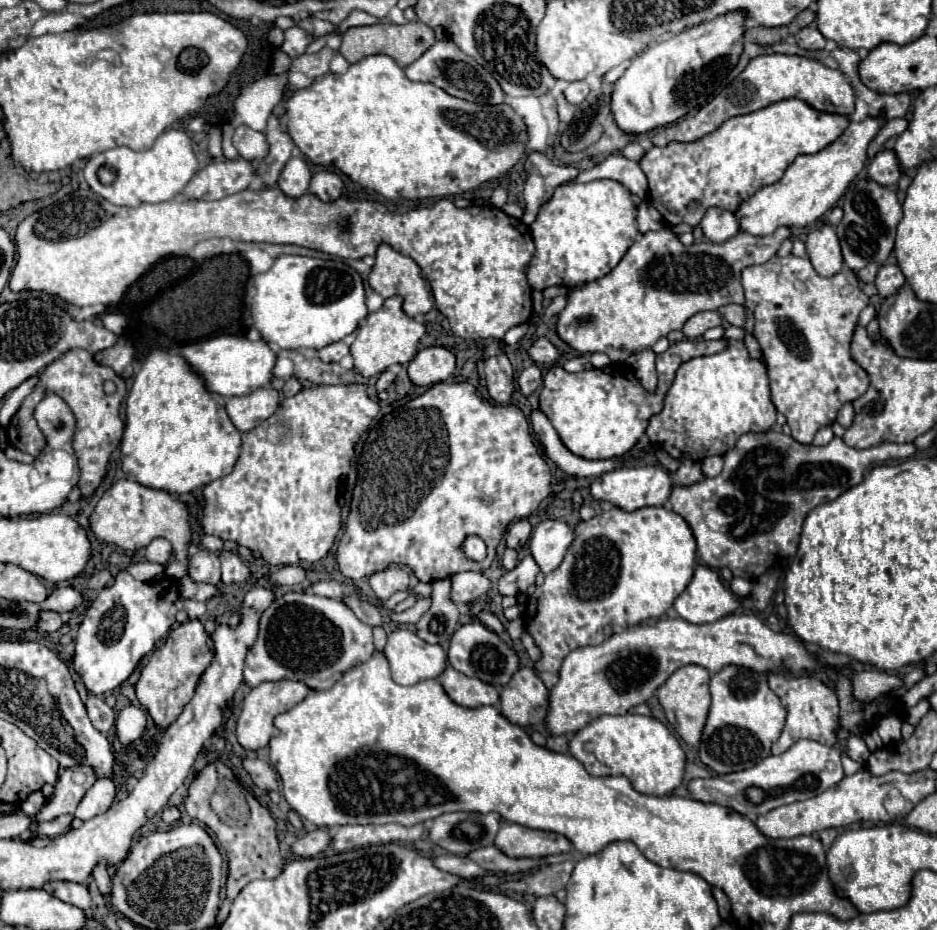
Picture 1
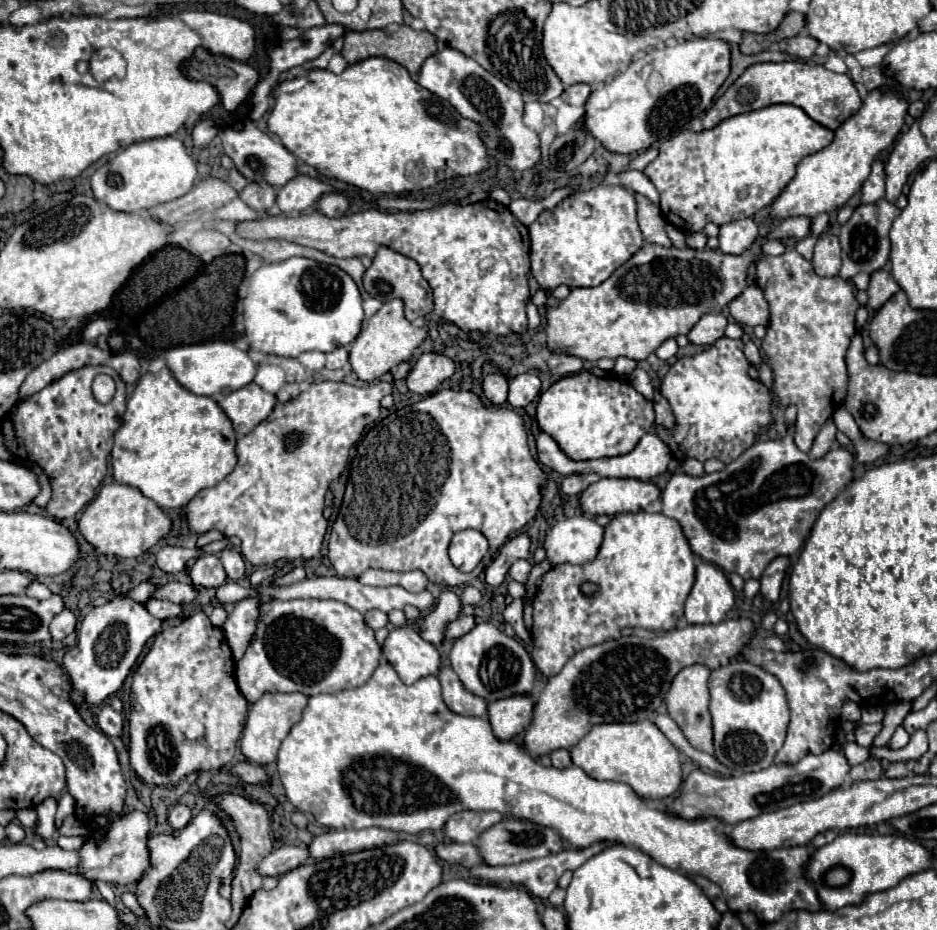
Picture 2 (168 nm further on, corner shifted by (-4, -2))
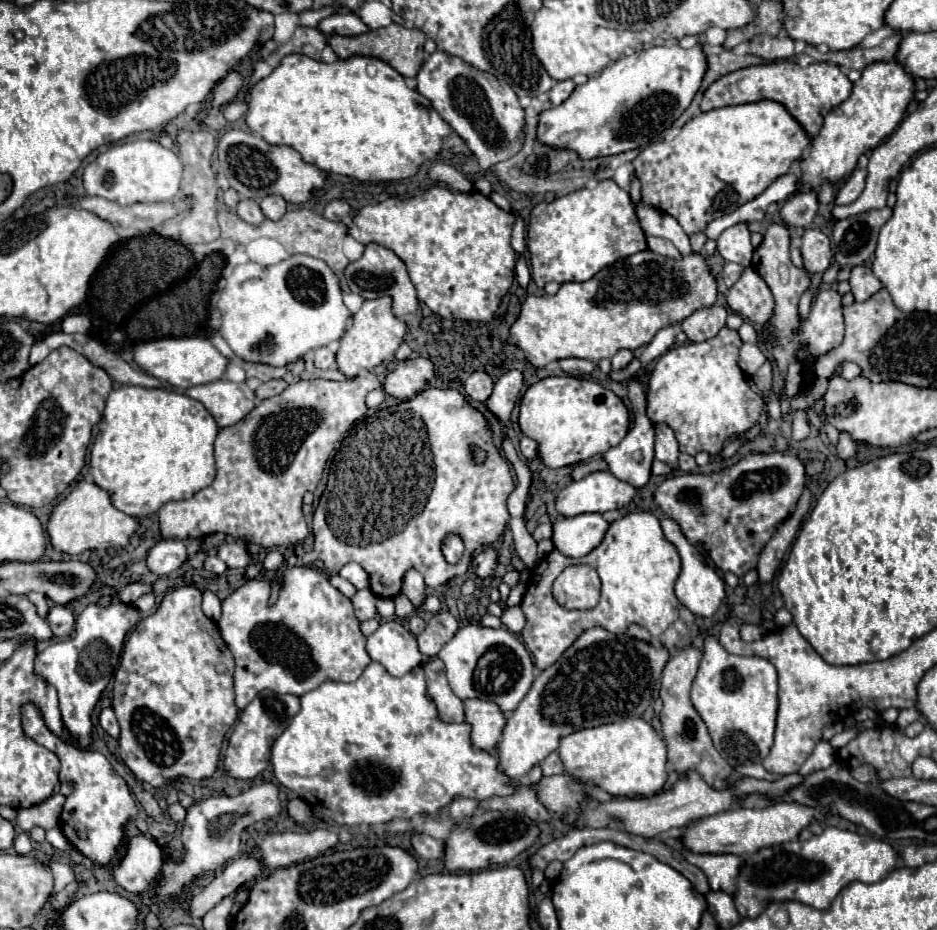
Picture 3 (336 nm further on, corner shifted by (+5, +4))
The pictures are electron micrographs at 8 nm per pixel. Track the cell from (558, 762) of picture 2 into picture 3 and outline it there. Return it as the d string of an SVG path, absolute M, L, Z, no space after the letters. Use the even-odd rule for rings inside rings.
M551 752L551 754L541 762L541 768L543 768L543 776L553 776L553 774L563 774L563 772L565 772L563 762L559 760L559 754L557 754L557 752Z

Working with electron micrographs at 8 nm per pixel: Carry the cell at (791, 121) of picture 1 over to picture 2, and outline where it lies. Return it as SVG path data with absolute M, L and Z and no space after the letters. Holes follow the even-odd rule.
M772 104L762 110L722 120L710 130L684 130L664 140L660 144L658 158L644 168L644 174L652 180L660 194L660 210L664 218L682 232L700 232L706 222L714 222L720 226L726 222L752 218L758 210L768 206L792 180L796 164L804 156L826 148L832 140L834 132L830 132L830 128L822 128L822 124L814 124L814 120L810 120L810 116L802 112L802 108L794 104Z

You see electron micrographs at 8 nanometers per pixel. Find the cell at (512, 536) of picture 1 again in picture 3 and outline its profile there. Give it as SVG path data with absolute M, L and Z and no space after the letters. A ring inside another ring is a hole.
M487 548L487 550L479 552L479 554L473 558L473 562L471 562L471 568L475 570L475 574L477 574L479 578L491 576L493 570L495 570L495 566L497 566L497 552L495 552L495 548Z

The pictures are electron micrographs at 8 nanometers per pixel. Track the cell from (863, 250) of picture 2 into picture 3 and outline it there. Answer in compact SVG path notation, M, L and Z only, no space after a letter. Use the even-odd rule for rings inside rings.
M881 208L837 220L833 226L833 240L837 246L835 264L823 274L821 280L825 284L831 284L835 282L841 266L859 266L869 262L877 244L877 234L889 218L891 208Z

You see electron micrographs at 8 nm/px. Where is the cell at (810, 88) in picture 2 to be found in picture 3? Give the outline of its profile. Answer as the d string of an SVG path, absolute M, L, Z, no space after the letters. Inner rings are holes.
M781 60L781 62L749 66L749 68L743 68L743 70L737 70L733 74L719 78L705 90L703 100L701 100L701 110L707 112L713 108L731 106L731 104L773 100L787 108L787 112L803 126L809 138L815 138L823 126L823 112L829 112L835 106L839 106L843 100L847 100L851 94L851 88L853 84L835 64L813 62L807 68L801 68L795 62Z

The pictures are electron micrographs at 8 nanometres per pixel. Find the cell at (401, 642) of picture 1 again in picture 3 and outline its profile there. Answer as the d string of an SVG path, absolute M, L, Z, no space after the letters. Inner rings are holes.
M397 620L383 622L367 638L367 654L391 676L403 676L423 662L415 636Z

